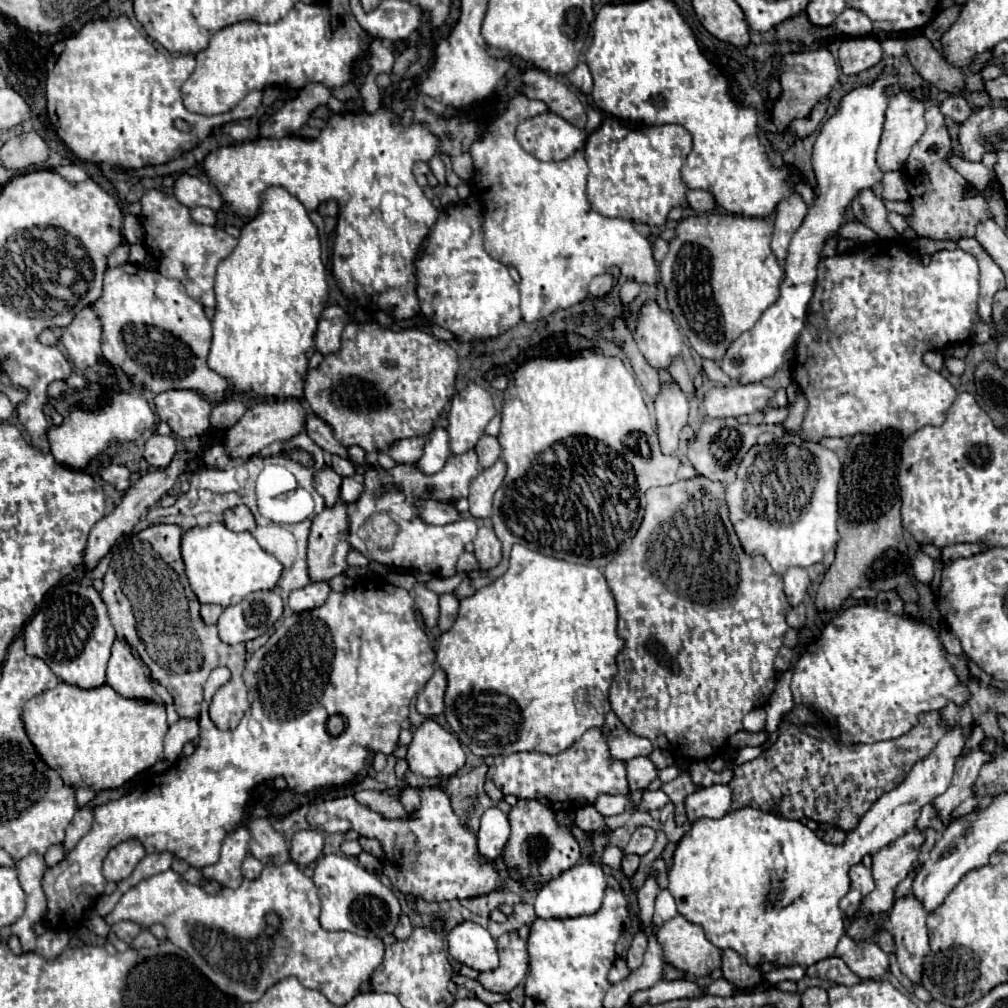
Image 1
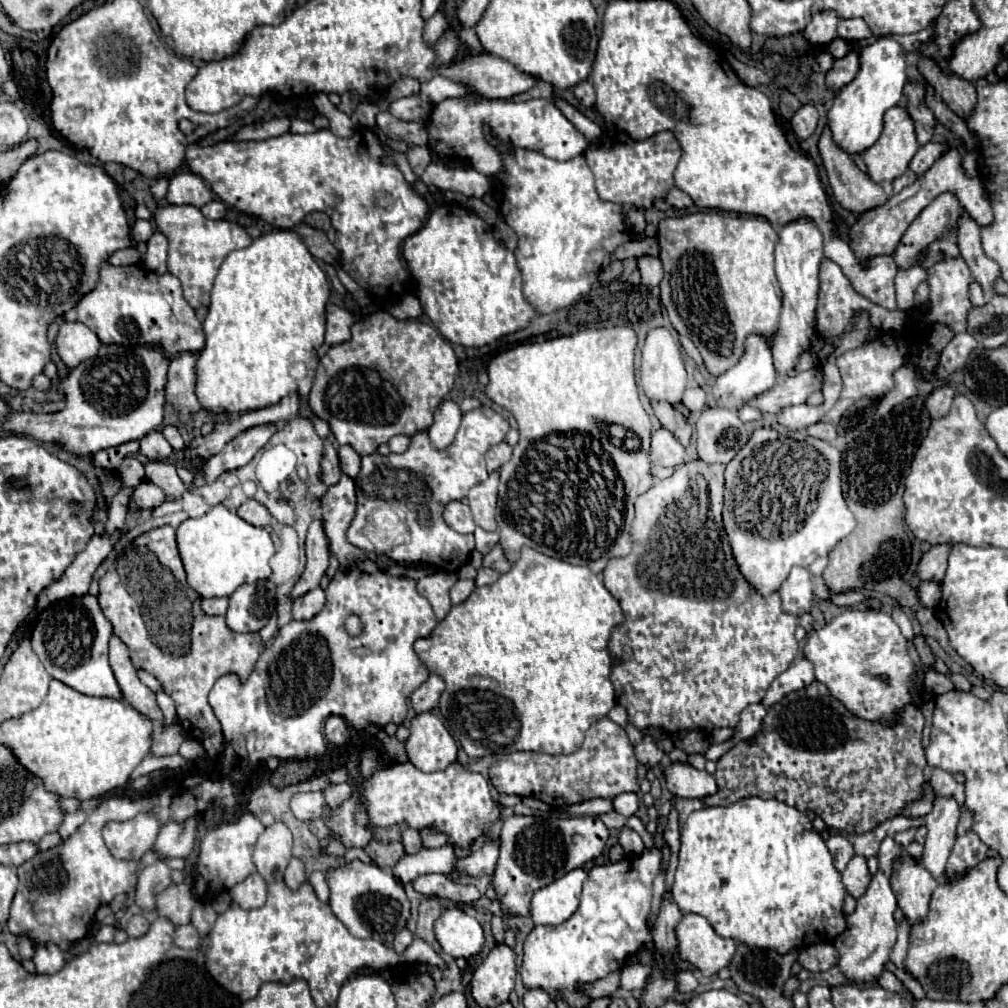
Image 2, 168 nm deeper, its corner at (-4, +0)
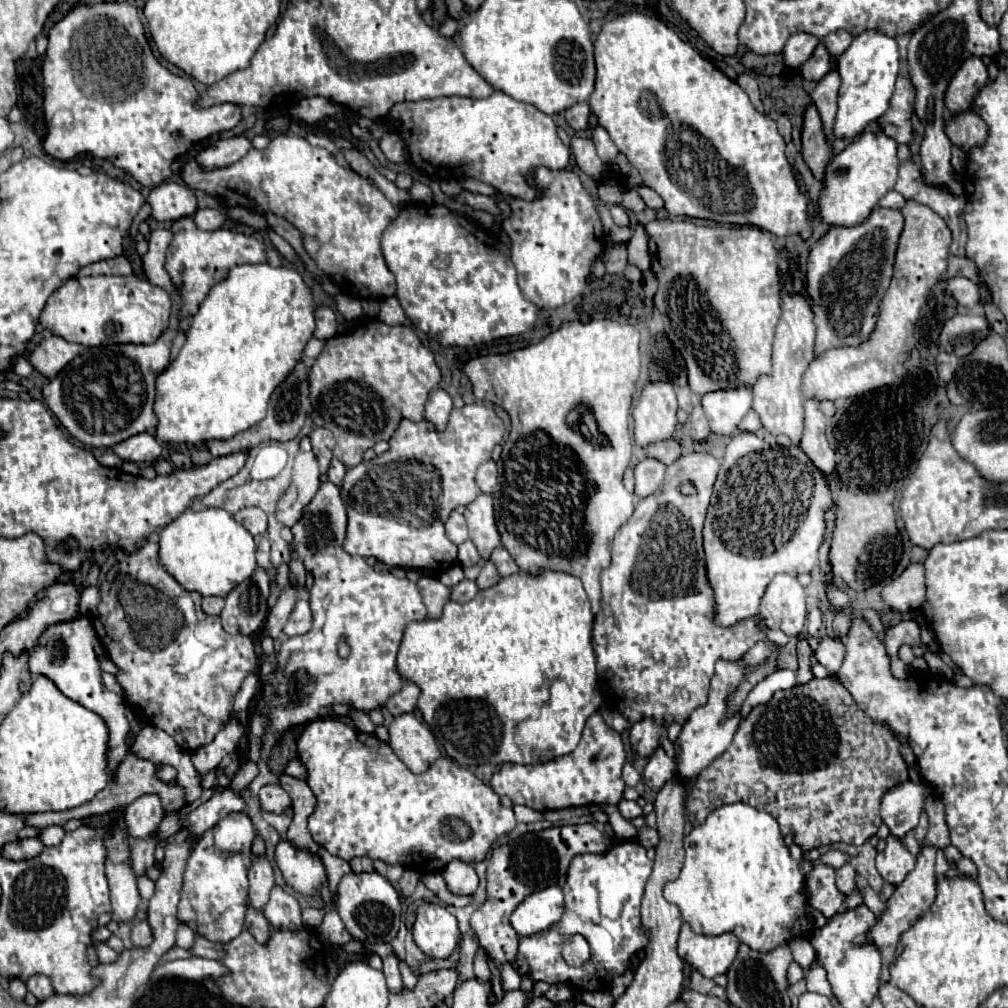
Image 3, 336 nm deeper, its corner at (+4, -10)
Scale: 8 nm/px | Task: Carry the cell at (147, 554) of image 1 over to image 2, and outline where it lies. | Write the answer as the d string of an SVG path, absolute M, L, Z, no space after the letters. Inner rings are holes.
M160 526L138 536L126 548L126 556L130 568L126 586L116 566L98 580L100 608L112 622L114 634L130 648L132 664L146 664L136 668L150 672L160 682L162 692L174 700L178 724L184 734L194 740L204 740L216 733L216 716L208 704L214 682L230 672L236 672L240 680L248 678L262 652L260 634L236 634L228 630L224 616L208 616L202 612L200 596L186 582L172 526Z

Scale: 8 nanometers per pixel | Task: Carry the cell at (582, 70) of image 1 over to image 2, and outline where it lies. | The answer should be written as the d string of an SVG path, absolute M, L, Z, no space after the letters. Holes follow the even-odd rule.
M584 80L584 82L580 82L580 84L574 86L574 96L576 96L576 100L582 106L592 106L594 98L596 98L594 96L594 88L592 88L592 84L588 80Z

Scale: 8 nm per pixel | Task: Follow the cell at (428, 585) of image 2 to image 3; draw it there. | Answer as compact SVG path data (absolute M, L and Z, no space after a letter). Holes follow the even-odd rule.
M422 576L418 580L418 590L420 590L422 600L424 600L424 606L428 610L428 618L432 618L432 620L440 618L444 604L450 600L450 588L444 586L436 578Z

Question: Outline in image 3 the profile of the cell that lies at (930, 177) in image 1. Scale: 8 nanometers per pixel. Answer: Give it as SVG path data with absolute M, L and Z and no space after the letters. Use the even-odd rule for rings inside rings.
M898 76L894 96L890 100L890 108L880 118L882 130L888 136L892 136L898 144L906 144L906 146L912 144L914 130L912 130L910 116L912 116L912 110L914 110L914 98L916 98L916 90L914 90L912 82L908 78Z

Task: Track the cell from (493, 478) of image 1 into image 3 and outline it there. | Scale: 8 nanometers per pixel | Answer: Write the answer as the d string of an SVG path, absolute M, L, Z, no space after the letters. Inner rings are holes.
M480 492L474 502L470 502L464 510L464 518L470 530L470 540L476 544L480 556L488 560L490 552L500 546L500 534L496 530L492 496Z

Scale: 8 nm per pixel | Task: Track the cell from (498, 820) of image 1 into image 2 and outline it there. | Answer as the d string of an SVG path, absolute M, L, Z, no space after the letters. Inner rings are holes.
M486 842L480 850L472 852L470 856L458 858L456 870L472 878L492 876L496 868L496 860L498 860L498 848L500 848L500 842Z

